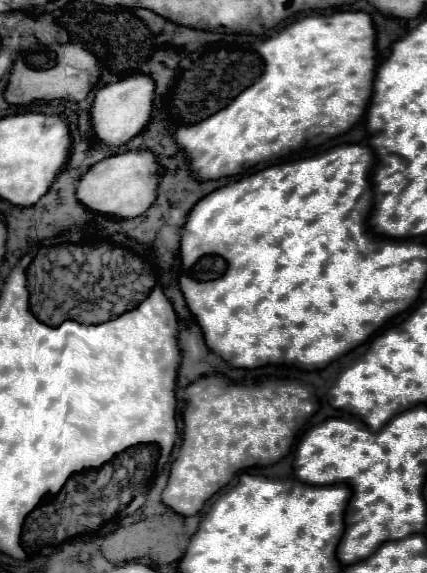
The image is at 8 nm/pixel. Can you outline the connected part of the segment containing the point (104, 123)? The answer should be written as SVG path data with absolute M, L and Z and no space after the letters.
M129 76L127 80L119 80L115 84L103 86L95 94L95 102L89 114L89 124L93 128L93 136L107 146L123 146L131 138L135 138L149 120L151 106L153 106L153 90L149 76Z

